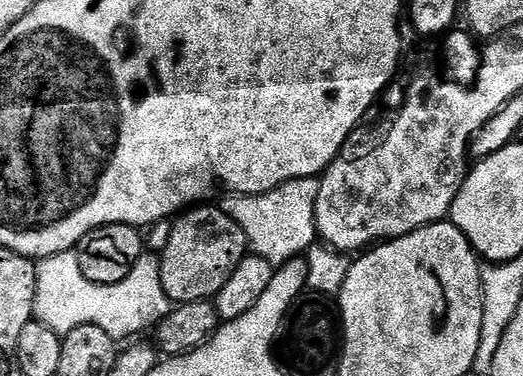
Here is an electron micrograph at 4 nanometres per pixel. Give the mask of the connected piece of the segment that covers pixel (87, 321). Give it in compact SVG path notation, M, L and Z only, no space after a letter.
M74 251L39 259L36 263L38 272L33 318L61 336L80 325L100 325L100 329L104 329L104 333L116 341L138 335L145 327L157 328L172 310L170 299L164 293L164 285L160 285L158 260L157 254L143 253L124 281L100 285L84 277Z

